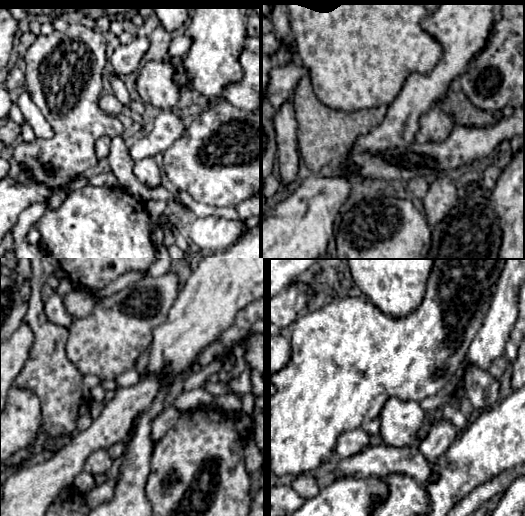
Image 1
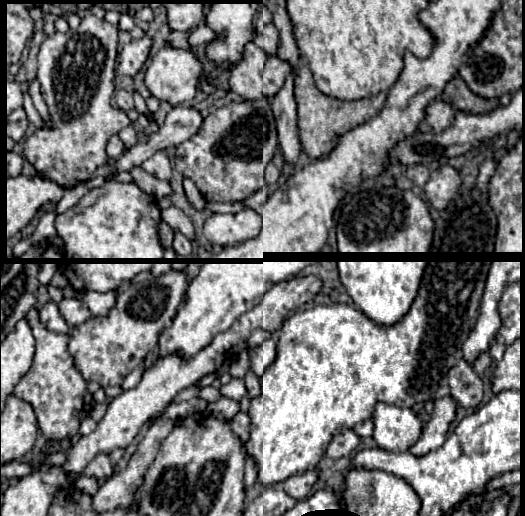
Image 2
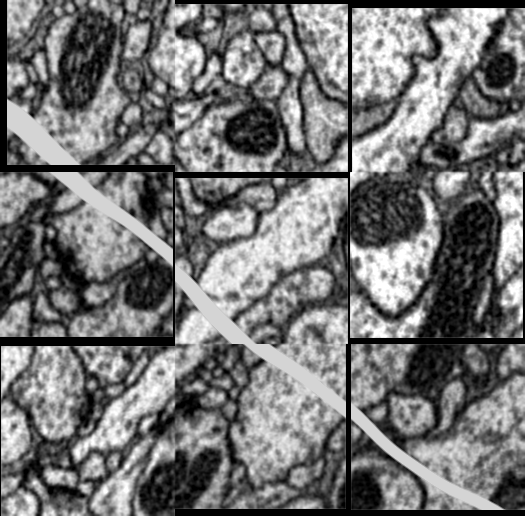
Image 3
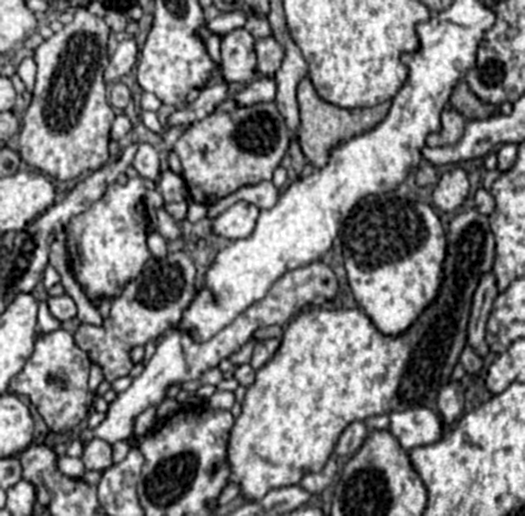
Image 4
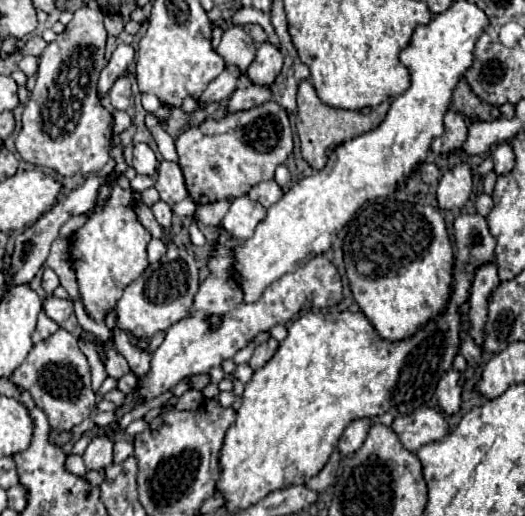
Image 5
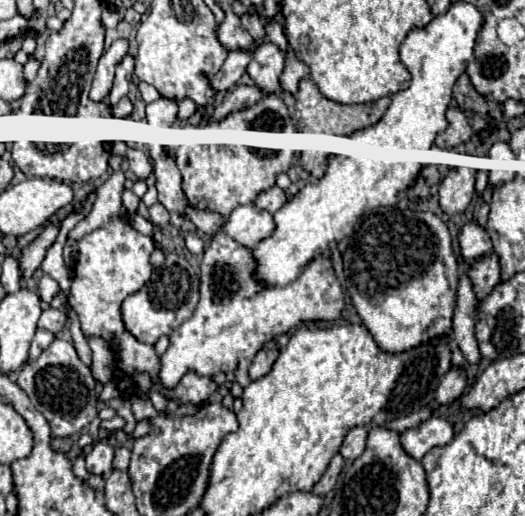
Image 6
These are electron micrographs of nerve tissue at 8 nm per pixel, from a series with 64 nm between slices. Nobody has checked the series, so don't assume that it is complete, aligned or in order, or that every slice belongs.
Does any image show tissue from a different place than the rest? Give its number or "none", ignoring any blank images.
none

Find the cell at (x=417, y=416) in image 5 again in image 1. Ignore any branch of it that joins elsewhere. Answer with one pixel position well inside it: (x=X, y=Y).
(x=402, y=421)

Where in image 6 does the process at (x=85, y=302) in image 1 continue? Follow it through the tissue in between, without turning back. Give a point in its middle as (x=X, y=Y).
(x=52, y=320)

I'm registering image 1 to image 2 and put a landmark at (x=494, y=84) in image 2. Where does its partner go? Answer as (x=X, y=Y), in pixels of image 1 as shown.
(x=494, y=96)

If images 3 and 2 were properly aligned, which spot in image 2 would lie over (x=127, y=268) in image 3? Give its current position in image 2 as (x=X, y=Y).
(x=133, y=278)

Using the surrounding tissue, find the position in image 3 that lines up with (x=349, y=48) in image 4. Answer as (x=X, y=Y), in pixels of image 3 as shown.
(x=356, y=47)

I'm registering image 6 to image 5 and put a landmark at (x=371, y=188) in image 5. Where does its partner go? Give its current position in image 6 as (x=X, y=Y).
(x=371, y=195)

